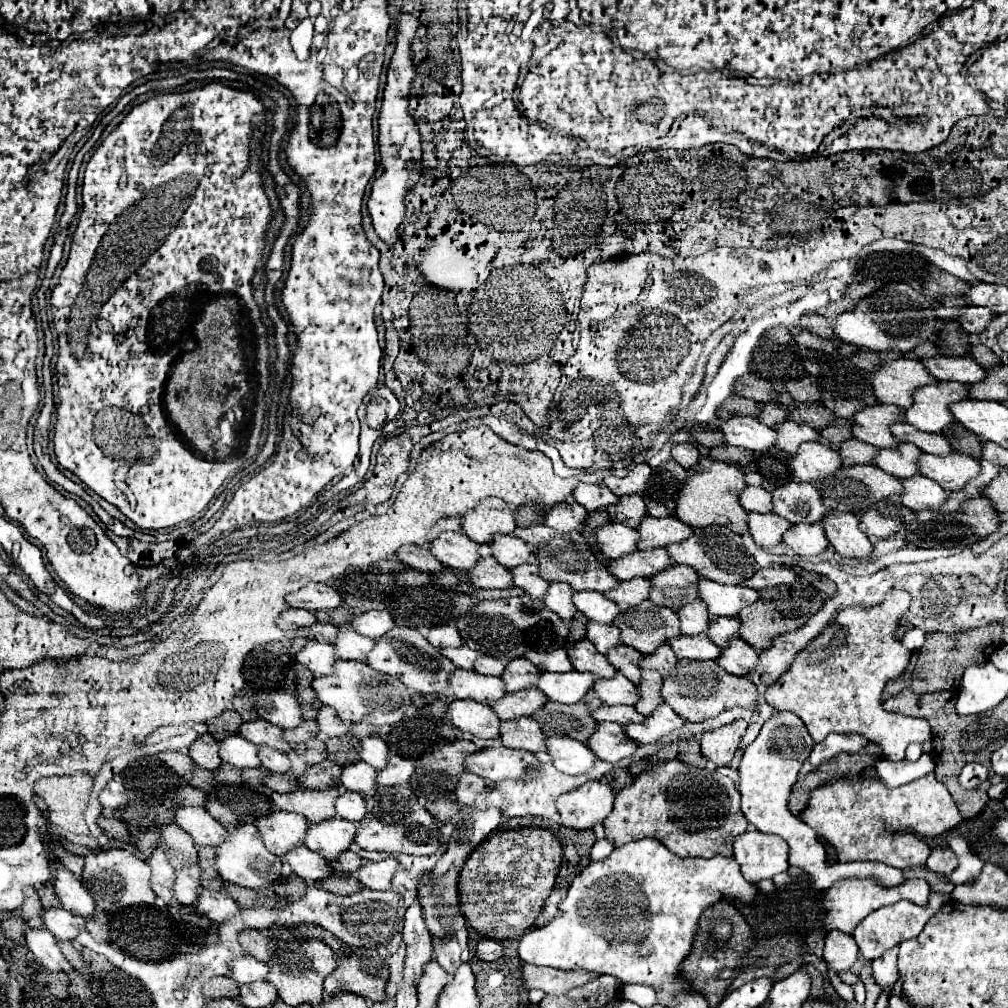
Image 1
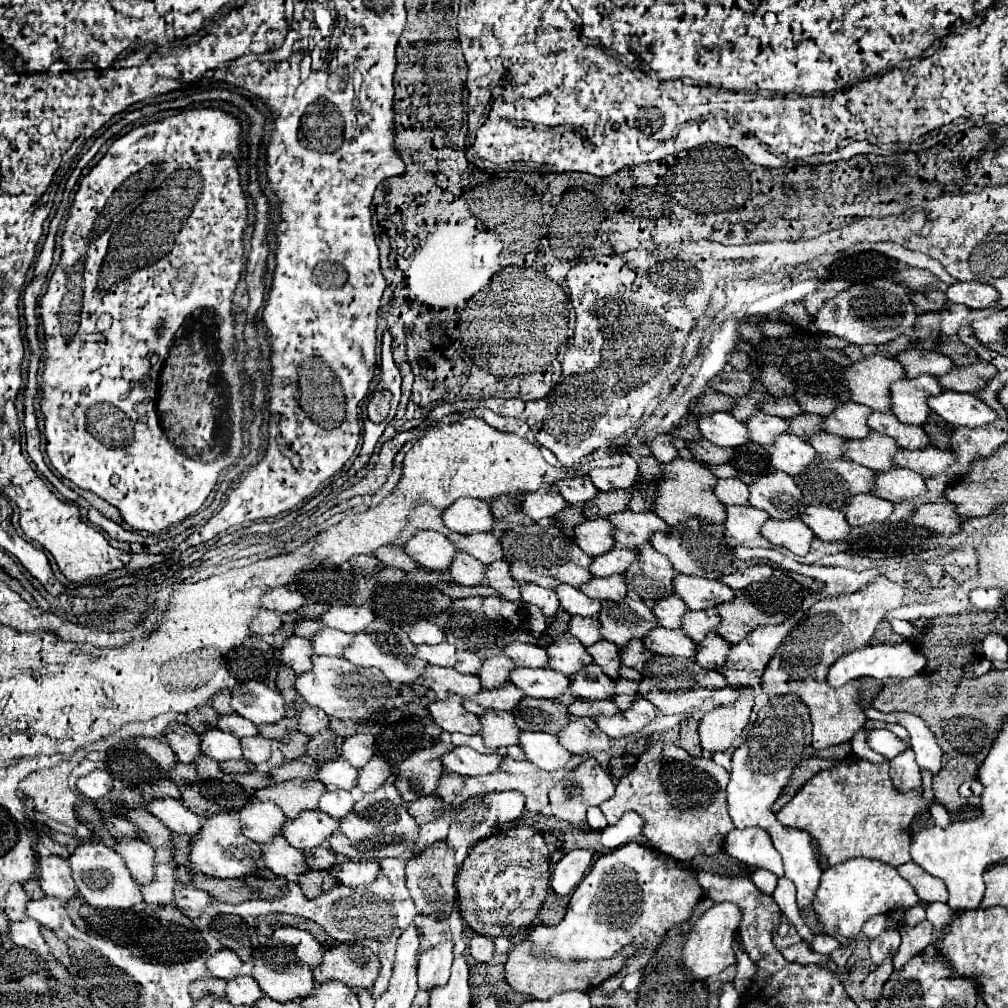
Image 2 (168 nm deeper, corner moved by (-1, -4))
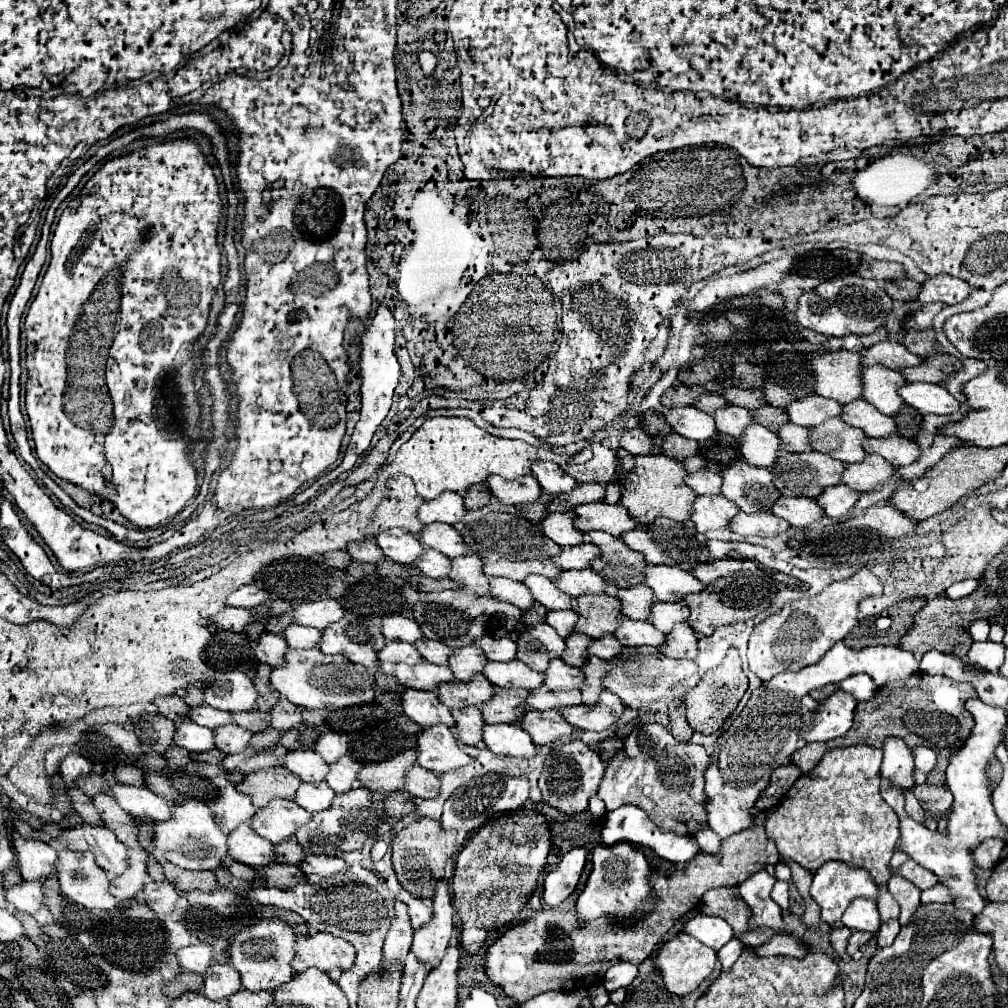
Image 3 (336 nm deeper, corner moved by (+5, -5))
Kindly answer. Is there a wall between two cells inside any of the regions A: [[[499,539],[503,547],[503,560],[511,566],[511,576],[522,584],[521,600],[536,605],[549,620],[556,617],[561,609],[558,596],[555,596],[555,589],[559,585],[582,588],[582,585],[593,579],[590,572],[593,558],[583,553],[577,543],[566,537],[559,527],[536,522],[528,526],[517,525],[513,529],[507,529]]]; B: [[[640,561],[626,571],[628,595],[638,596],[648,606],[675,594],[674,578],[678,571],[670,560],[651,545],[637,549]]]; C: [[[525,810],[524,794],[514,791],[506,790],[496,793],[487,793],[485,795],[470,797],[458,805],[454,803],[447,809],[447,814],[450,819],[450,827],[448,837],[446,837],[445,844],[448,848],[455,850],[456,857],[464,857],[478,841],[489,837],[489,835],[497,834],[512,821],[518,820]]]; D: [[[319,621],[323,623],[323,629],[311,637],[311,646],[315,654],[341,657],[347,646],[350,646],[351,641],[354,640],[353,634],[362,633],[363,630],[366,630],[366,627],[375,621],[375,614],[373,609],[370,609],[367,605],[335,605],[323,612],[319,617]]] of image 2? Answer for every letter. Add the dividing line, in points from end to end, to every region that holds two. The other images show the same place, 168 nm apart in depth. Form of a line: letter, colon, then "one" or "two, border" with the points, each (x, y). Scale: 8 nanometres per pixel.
A: two, border (522, 584), (533, 582), (554, 590)
B: one
C: one
D: two, border (323, 626), (327, 625), (332, 628), (338, 628), (343, 632), (352, 634)

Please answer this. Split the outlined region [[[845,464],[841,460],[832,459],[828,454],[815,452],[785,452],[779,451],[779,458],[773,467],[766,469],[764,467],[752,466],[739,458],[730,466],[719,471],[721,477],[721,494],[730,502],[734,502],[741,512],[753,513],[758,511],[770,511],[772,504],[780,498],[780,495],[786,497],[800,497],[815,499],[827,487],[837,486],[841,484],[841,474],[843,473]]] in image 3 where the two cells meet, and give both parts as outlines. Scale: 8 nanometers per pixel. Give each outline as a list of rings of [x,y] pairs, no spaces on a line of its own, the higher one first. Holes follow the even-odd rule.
[[[779,451],[779,458],[775,465],[769,468],[773,475],[773,485],[781,495],[786,497],[800,497],[815,499],[827,487],[841,484],[841,474],[845,464],[841,460],[832,459],[828,454],[815,452],[785,452]]]
[[[741,458],[719,471],[719,476],[721,494],[734,502],[741,512],[768,512],[780,498],[779,490],[773,485],[772,472],[752,466]]]

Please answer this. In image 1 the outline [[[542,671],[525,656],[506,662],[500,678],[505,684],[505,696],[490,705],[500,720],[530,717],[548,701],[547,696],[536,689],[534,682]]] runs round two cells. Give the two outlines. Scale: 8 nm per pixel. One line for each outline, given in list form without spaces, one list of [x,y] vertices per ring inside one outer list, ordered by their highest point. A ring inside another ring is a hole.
[[[521,656],[506,662],[500,678],[505,684],[506,692],[512,693],[513,691],[534,687],[534,682],[541,672],[525,656]]]
[[[534,686],[512,693],[505,692],[505,696],[494,701],[490,708],[492,713],[497,715],[500,720],[510,720],[532,716],[547,701],[547,696]]]

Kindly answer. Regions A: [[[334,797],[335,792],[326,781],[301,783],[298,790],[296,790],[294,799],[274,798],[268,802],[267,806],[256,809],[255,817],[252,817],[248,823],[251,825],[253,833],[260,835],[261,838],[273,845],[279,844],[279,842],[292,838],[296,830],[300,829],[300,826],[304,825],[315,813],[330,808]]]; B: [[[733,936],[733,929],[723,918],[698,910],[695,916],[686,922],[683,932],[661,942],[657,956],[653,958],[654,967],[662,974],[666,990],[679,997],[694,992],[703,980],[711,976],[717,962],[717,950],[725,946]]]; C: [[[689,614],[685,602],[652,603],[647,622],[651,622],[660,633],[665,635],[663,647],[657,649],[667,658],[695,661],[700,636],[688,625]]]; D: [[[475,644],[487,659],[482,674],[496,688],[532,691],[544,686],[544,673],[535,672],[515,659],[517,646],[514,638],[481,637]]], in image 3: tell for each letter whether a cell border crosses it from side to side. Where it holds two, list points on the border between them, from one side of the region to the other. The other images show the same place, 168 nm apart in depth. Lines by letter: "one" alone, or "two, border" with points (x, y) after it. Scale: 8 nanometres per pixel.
A: two, border (292, 799), (302, 808), (312, 815)
B: two, border (683, 931), (700, 941), (716, 951)
C: two, border (686, 622), (678, 621), (665, 635)
D: two, border (515, 659), (508, 661), (487, 660)

